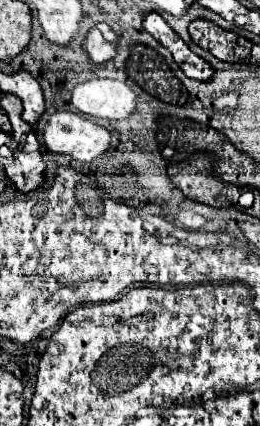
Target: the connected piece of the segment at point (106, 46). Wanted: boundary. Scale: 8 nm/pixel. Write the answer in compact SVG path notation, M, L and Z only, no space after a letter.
M95 24L83 40L83 50L89 54L93 62L101 64L113 58L115 44L117 44L117 34L105 24Z

